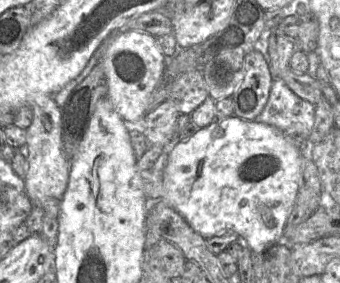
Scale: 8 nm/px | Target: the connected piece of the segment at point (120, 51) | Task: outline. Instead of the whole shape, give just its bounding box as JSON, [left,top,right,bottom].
[100,31,166,125]

